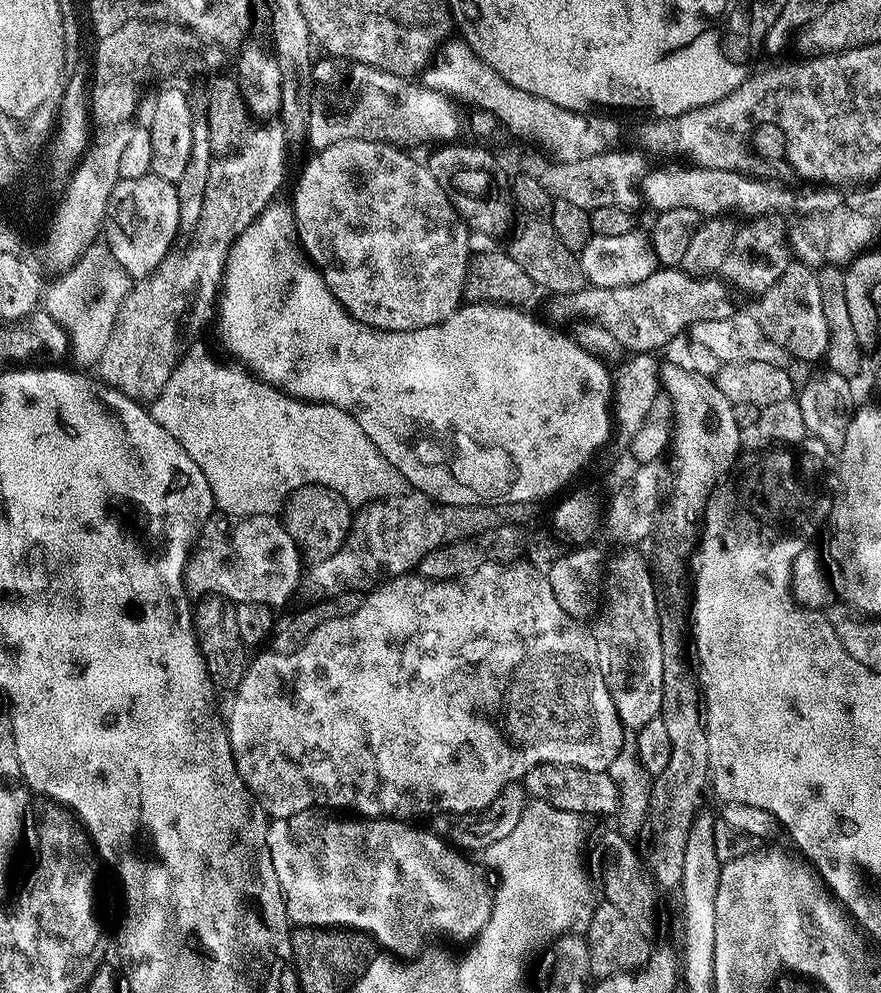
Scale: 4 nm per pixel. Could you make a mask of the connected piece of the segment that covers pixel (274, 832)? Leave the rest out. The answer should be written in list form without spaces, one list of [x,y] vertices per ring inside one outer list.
[[[309,810],[306,812],[299,812],[298,814],[294,814],[290,818],[272,820],[268,825],[266,846],[270,846],[270,862],[274,862],[274,874],[278,878],[278,882],[276,884],[278,886],[282,886],[282,890],[284,891],[284,901],[286,902],[286,914],[288,915],[289,921],[291,921],[293,925],[299,926],[301,928],[326,928],[329,926],[343,926],[353,930],[361,930],[363,932],[367,932],[381,949],[389,950],[394,954],[404,954],[404,951],[406,951],[408,948],[408,932],[448,932],[452,936],[469,935],[468,937],[471,937],[479,929],[480,925],[488,920],[489,914],[492,912],[492,892],[490,891],[490,884],[487,884],[487,882],[484,881],[478,873],[476,873],[476,868],[474,865],[468,864],[467,858],[469,859],[469,857],[465,855],[463,851],[457,850],[455,847],[449,846],[447,843],[444,845],[442,841],[438,840],[432,834],[424,834],[419,832],[419,830],[416,828],[411,828],[411,823],[405,822],[403,820],[398,820],[395,818],[352,818],[356,820],[339,820],[339,818],[336,816],[339,815],[325,814],[320,810]]]

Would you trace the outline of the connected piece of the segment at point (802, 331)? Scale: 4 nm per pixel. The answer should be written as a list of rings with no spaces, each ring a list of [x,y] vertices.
[[[805,271],[804,280],[781,278],[775,284],[763,289],[756,304],[754,324],[761,336],[772,344],[783,348],[789,357],[796,360],[816,360],[828,349],[828,328],[822,314],[822,296],[817,273]]]

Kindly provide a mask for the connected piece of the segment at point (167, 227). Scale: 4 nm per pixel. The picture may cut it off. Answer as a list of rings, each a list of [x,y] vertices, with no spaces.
[[[151,174],[142,178],[126,178],[119,180],[110,190],[110,198],[106,202],[104,211],[103,239],[106,241],[108,251],[133,278],[146,278],[168,256],[176,240],[176,232],[181,231],[178,218],[178,194],[176,185],[166,182],[162,178]]]

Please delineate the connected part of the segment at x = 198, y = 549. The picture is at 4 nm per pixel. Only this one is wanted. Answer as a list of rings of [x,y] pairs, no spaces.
[[[216,514],[200,529],[183,568],[183,587],[197,588],[200,594],[219,594],[233,605],[262,602],[280,610],[301,587],[300,564],[296,545],[275,515],[229,518]]]

